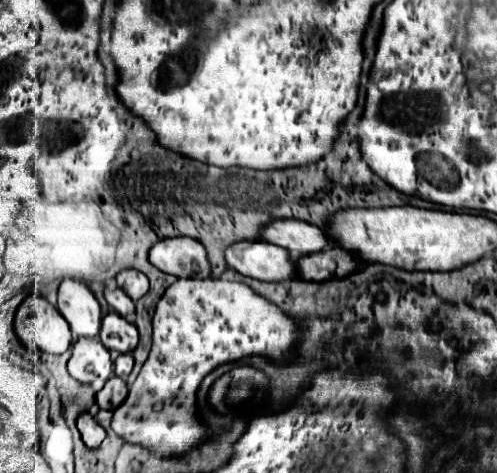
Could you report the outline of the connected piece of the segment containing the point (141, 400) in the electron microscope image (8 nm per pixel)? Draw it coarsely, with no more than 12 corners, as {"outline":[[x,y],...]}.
{"outline":[[178,279],[112,429],[160,457],[208,435],[220,363],[298,329],[244,283]]}

